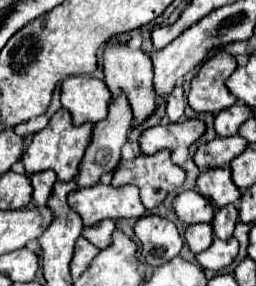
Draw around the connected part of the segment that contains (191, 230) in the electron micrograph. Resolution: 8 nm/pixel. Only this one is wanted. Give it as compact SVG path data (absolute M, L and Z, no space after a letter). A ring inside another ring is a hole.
M196 223L196 225L190 225L186 229L184 237L186 237L186 243L188 243L190 251L194 255L198 255L198 253L206 251L212 245L214 231L212 231L212 225L210 223Z

